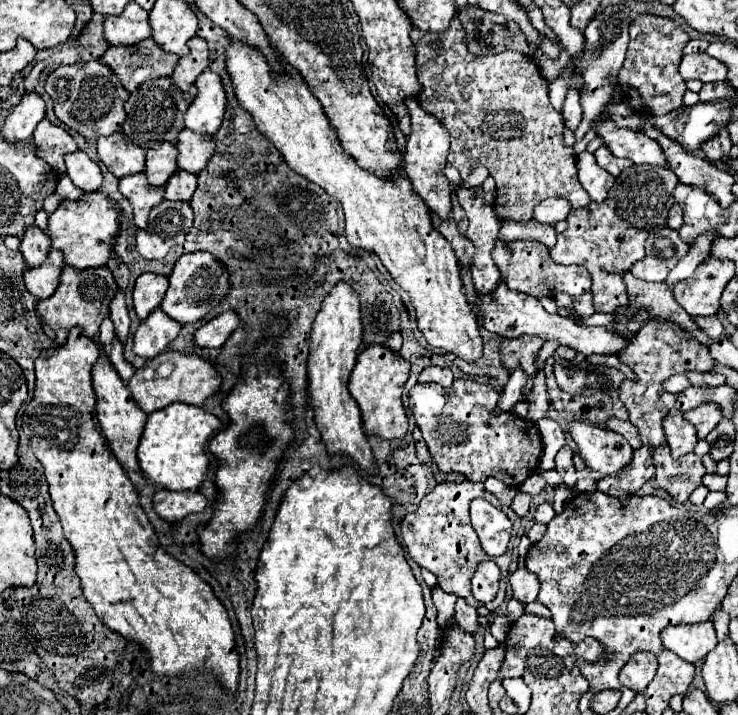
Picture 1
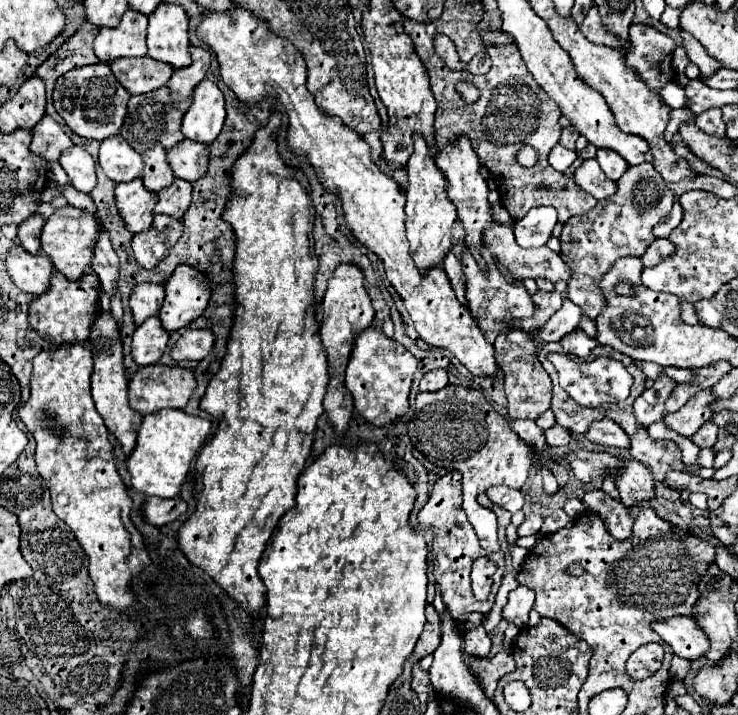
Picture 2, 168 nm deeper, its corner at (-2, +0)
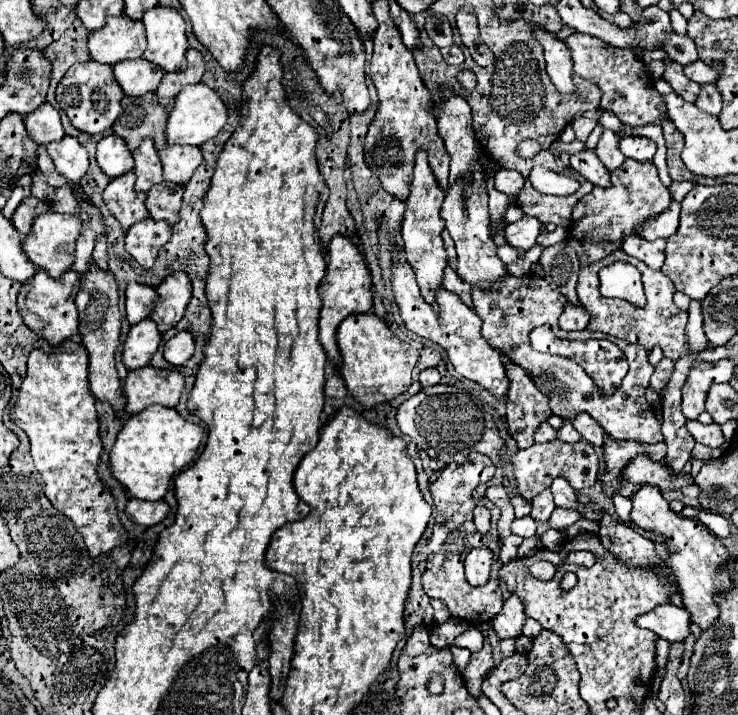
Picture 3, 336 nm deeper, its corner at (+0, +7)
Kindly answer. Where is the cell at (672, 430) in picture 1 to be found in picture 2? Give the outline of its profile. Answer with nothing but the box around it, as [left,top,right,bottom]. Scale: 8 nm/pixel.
[665,389,719,437]

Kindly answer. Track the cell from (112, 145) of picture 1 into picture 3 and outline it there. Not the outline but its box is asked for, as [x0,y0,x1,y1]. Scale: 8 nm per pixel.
[97,134,135,178]

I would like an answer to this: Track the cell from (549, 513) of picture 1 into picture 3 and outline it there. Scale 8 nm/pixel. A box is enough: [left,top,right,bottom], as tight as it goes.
[511,516,537,538]

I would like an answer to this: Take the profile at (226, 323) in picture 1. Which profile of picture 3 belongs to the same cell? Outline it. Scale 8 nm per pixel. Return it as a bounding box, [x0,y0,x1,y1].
[165,330,195,366]

